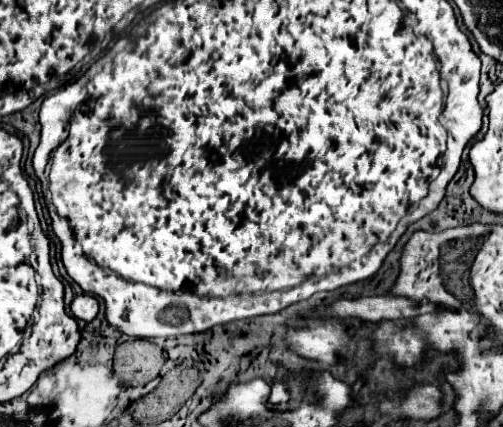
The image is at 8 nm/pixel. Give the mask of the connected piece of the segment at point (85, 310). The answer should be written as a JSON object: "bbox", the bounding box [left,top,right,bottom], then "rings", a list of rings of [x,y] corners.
{"bbox":[70,294,98,322],"rings":[[[82,294],[82,296],[76,296],[70,304],[70,310],[72,310],[72,316],[74,318],[80,318],[84,322],[90,322],[96,318],[98,314],[98,300],[90,294]]]}

